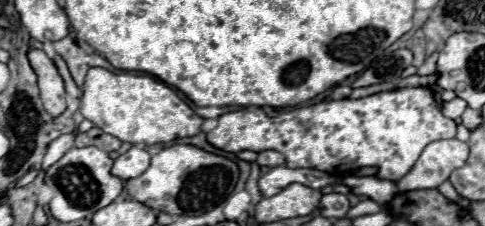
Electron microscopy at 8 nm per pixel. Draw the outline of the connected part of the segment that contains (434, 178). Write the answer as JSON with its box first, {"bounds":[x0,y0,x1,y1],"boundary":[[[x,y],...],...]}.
{"bounds":[398,139,468,191],"boundary":[[[442,139],[430,143],[416,165],[398,181],[398,191],[432,189],[448,181],[450,173],[462,167],[468,159],[468,145],[458,139]]]}

